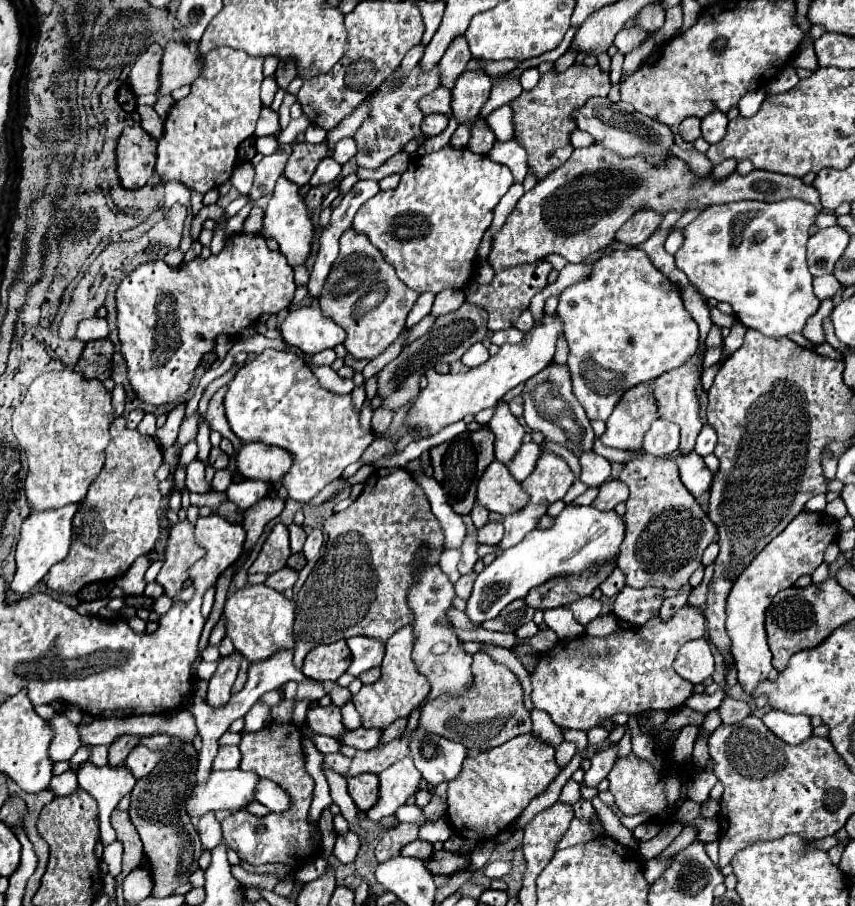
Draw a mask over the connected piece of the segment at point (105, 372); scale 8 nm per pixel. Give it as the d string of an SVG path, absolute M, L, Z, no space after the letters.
M108 338L94 340L86 344L82 358L76 364L76 370L80 370L86 378L108 380L112 378L112 354L114 354L114 344Z

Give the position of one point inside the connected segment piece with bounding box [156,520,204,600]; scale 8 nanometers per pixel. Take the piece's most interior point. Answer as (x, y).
(182, 550)

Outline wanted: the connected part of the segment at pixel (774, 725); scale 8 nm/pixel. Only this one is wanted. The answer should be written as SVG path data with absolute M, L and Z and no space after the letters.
M770 710L764 716L764 724L784 742L788 744L802 744L812 736L810 718L804 714L786 714L780 710Z

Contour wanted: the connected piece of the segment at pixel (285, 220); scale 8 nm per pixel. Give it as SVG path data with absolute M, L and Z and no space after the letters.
M284 174L278 178L272 200L266 208L262 236L274 238L280 244L280 252L288 258L290 266L304 264L308 254L310 254L310 242L312 242L312 236L314 236L314 226L312 226L310 214L304 206L304 200L298 194L298 186L294 182L290 182L288 178L284 178Z

